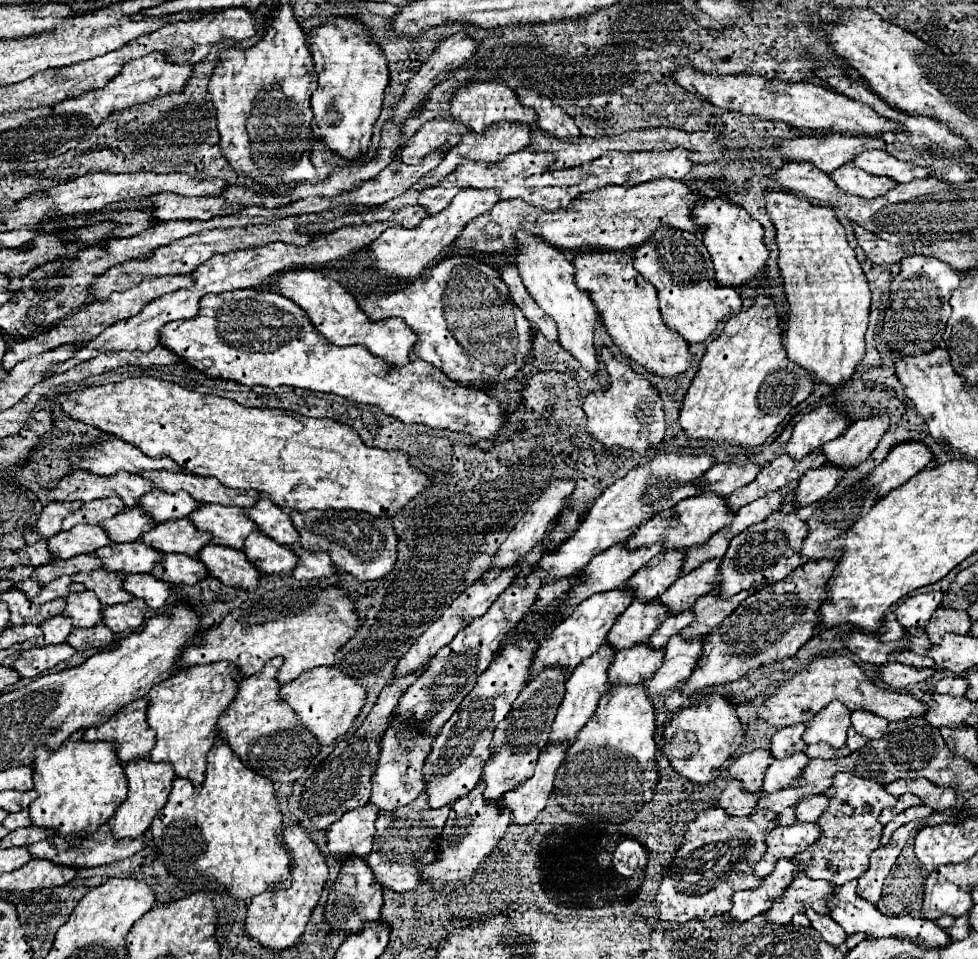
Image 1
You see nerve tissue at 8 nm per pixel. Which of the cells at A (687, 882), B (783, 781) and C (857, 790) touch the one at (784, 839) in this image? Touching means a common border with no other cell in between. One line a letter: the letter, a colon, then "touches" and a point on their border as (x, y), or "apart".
A: touches (763, 854)
B: apart
C: touches (812, 843)

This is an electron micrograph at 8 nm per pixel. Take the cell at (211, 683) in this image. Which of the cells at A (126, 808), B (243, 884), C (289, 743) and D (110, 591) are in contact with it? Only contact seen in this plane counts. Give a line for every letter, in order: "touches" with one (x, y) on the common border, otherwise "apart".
A: touches (165, 763)
B: touches (203, 774)
C: touches (225, 708)
D: apart

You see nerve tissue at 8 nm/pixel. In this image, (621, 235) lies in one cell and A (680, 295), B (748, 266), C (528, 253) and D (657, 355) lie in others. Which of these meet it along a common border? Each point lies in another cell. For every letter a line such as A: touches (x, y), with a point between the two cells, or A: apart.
A: touches (666, 226)
B: touches (694, 219)
C: touches (535, 237)
D: touches (603, 250)

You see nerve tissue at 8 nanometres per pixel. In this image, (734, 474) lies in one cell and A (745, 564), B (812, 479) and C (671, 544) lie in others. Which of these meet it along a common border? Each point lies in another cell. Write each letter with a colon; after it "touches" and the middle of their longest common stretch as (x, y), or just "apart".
A: apart
B: apart
C: touches (713, 493)

